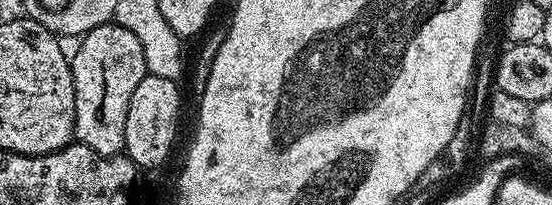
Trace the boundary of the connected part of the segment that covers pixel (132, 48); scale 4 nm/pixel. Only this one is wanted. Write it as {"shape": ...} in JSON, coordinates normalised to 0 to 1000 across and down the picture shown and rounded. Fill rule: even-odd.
{"shape":[[[212,102],[154,146],[150,176],[154,190],[129,263],[136,410],[136,673],[190,771],[201,771],[225,737],[230,507],[237,507],[252,390],[268,361],[266,307],[250,180]]]}

